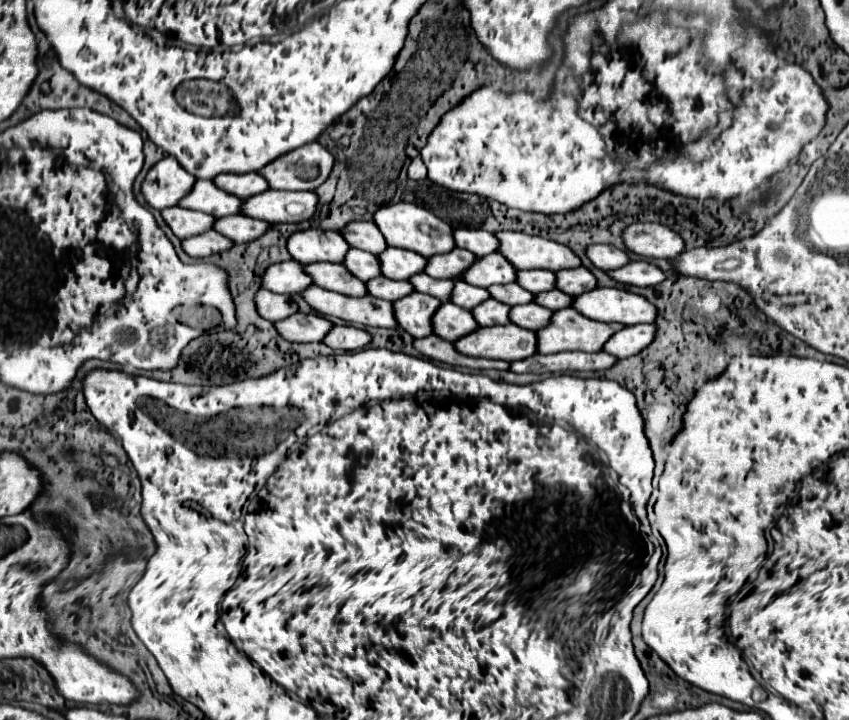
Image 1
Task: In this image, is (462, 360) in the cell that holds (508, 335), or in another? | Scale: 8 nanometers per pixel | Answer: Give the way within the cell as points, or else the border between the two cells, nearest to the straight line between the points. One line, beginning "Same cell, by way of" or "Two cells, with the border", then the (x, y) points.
Two cells, with the border (455, 343), (457, 349), (459, 351), (462, 351), (462, 354), (466, 354), (466, 356), (489, 358), (494, 360), (505, 360), (506, 362), (510, 363)

